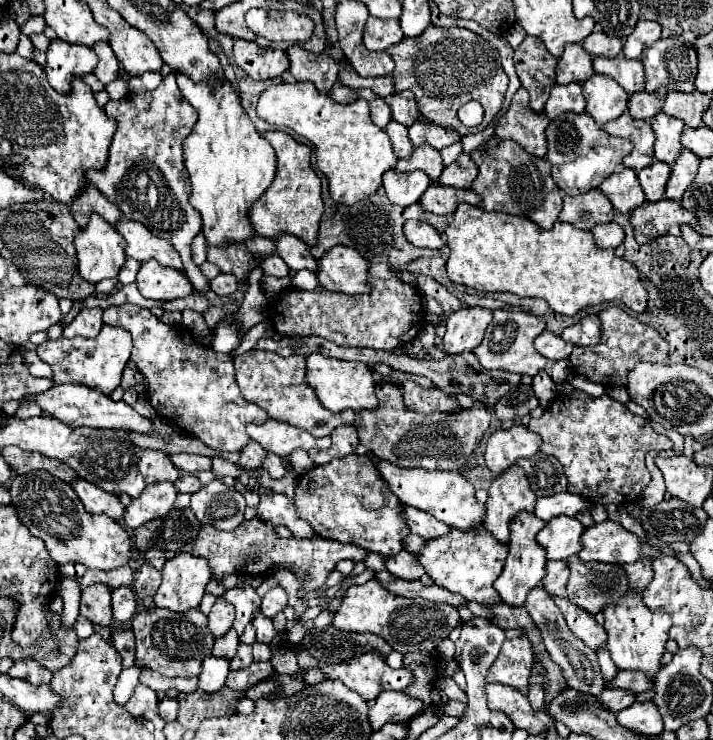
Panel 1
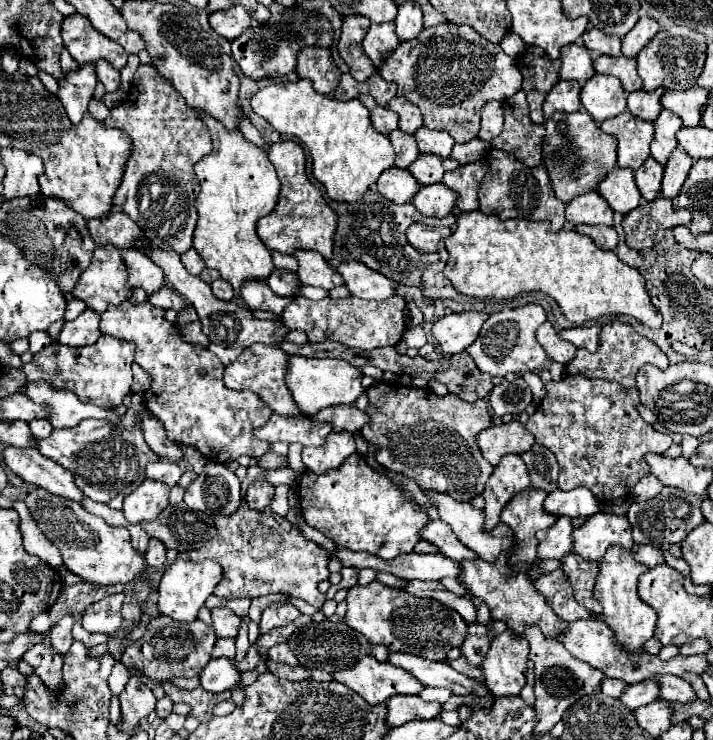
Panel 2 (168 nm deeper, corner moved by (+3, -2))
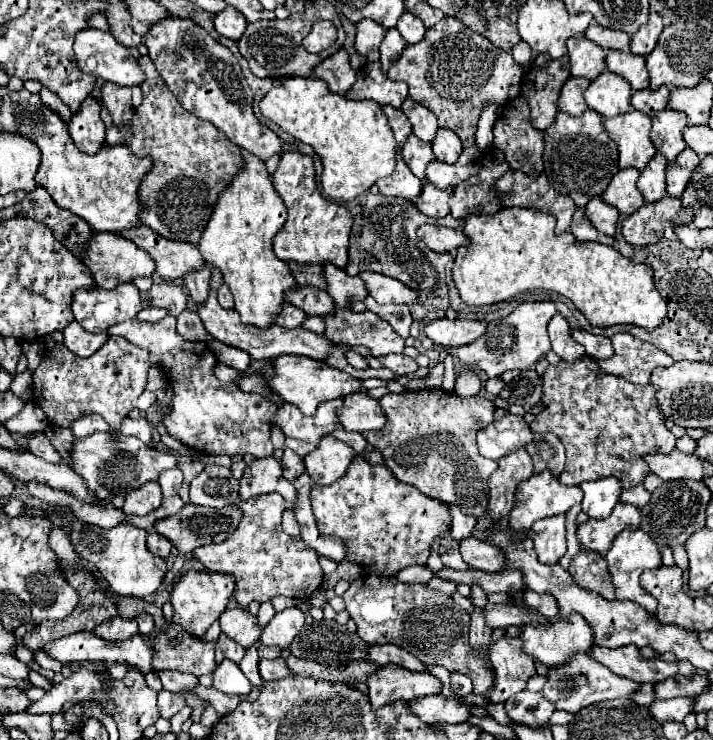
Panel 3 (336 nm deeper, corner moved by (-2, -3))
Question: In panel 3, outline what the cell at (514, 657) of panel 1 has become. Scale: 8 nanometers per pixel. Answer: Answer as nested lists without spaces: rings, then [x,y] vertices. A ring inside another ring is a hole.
[[[501,638],[489,648],[489,660],[495,672],[493,692],[489,694],[491,702],[505,702],[509,696],[525,690],[525,684],[535,676],[535,662],[529,654],[523,652],[521,638]]]

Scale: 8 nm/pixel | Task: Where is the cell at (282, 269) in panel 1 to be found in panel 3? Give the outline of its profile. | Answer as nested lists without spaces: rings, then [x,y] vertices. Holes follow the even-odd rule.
[[[297,288],[287,292],[285,300],[295,308],[301,308],[307,316],[329,316],[335,308],[331,296],[319,288]]]

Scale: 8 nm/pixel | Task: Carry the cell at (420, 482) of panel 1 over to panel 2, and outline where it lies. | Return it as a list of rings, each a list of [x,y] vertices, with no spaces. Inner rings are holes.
[[[426,491],[424,495],[436,505],[436,511],[438,511],[440,519],[446,521],[446,523],[452,527],[452,531],[456,533],[456,537],[458,537],[468,549],[472,549],[478,557],[482,557],[482,559],[486,559],[486,561],[494,561],[500,551],[508,551],[508,549],[514,545],[512,531],[510,531],[504,523],[500,523],[500,525],[494,527],[492,531],[486,531],[486,529],[484,529],[484,511],[482,511],[482,509],[476,509],[472,503],[462,503],[462,501],[452,499],[450,495],[436,493],[436,491]]]

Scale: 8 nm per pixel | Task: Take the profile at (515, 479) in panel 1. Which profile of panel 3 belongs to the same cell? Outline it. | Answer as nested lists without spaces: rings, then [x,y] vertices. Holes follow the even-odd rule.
[[[519,448],[497,460],[499,468],[489,476],[489,512],[497,522],[515,506],[515,488],[519,482],[533,476],[533,462],[525,448]]]

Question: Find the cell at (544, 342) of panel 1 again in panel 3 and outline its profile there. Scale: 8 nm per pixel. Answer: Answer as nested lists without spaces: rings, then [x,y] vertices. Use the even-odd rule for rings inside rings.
[[[559,312],[549,320],[549,338],[551,338],[553,352],[565,362],[573,362],[585,354],[583,346],[573,340],[567,318],[561,316]]]

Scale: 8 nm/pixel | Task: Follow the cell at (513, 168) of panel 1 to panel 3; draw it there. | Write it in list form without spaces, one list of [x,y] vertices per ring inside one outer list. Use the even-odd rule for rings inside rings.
[[[507,170],[507,174],[497,180],[497,192],[505,206],[525,206],[549,212],[557,218],[557,232],[569,230],[575,204],[569,196],[557,194],[543,174],[531,178],[519,170]]]

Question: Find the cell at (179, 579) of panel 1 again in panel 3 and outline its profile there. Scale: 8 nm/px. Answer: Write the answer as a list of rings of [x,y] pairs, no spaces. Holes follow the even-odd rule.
[[[187,572],[179,582],[173,584],[171,590],[171,604],[173,604],[173,622],[183,626],[187,632],[191,632],[197,638],[203,638],[207,628],[219,620],[219,616],[229,606],[229,600],[233,596],[235,580],[229,574],[217,574],[217,572]]]

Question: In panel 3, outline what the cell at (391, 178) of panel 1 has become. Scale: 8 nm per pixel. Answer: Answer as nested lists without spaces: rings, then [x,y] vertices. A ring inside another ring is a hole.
[[[397,152],[397,168],[389,178],[377,180],[379,192],[385,196],[399,196],[405,200],[415,200],[421,194],[421,180],[403,164],[401,152]]]

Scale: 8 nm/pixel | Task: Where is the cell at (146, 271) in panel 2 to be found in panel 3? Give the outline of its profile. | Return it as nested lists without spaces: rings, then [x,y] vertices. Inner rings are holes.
[[[93,232],[89,242],[91,244],[87,244],[87,256],[81,258],[81,262],[89,268],[89,274],[99,288],[115,288],[123,282],[131,282],[137,276],[151,276],[155,272],[155,262],[149,258],[149,254],[121,234]]]

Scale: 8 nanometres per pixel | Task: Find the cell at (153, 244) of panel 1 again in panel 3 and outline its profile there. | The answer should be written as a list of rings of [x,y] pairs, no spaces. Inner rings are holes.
[[[215,290],[209,292],[207,302],[199,304],[197,314],[201,316],[201,320],[203,320],[203,324],[205,324],[209,334],[213,334],[219,342],[223,342],[227,346],[235,346],[235,348],[245,350],[253,360],[273,360],[275,356],[281,356],[281,354],[297,354],[297,356],[307,356],[307,358],[323,362],[323,360],[329,358],[331,350],[335,348],[335,344],[331,344],[325,336],[313,334],[313,332],[309,332],[305,328],[285,330],[281,326],[271,326],[267,330],[261,330],[261,328],[253,328],[251,324],[243,324],[235,310],[223,310],[219,306]]]

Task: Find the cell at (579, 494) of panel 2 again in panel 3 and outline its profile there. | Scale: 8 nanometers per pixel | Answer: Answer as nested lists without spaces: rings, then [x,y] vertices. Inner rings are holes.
[[[613,476],[601,478],[597,482],[583,482],[579,484],[579,488],[585,492],[583,502],[581,502],[583,512],[595,520],[607,518],[621,496],[621,484]]]

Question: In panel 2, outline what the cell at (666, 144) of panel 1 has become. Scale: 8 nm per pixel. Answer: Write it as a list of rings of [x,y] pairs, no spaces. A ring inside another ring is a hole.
[[[666,109],[654,121],[654,141],[652,141],[650,149],[652,149],[652,157],[660,165],[666,165],[668,157],[676,149],[676,145],[678,145],[676,133],[680,127],[682,127],[682,119]]]

